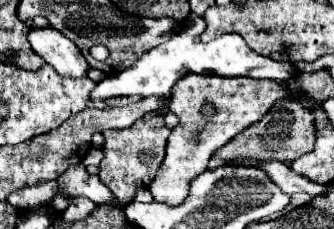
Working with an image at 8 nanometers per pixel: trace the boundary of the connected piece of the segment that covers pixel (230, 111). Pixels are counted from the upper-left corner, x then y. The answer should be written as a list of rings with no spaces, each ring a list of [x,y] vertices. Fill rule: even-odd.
[[[190,73],[180,79],[172,87],[170,109],[178,115],[180,123],[172,129],[166,145],[166,157],[160,165],[154,181],[150,183],[150,193],[156,201],[166,203],[170,207],[182,205],[190,193],[190,183],[194,177],[208,169],[208,159],[214,151],[226,145],[236,133],[246,129],[248,125],[262,119],[262,115],[280,99],[286,97],[288,91],[282,85],[268,79],[248,79],[248,77],[204,77]],[[204,101],[210,101],[218,107],[218,115],[214,119],[204,119],[200,115],[200,107]]]

